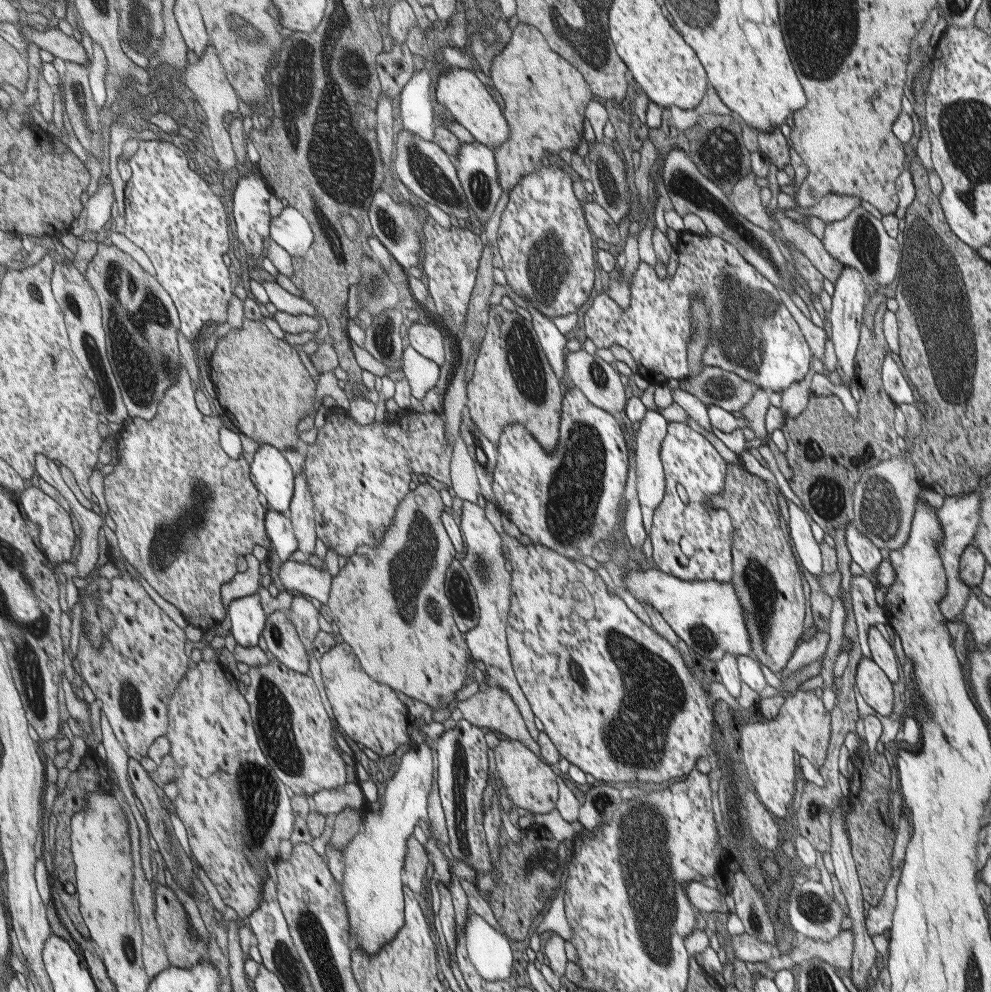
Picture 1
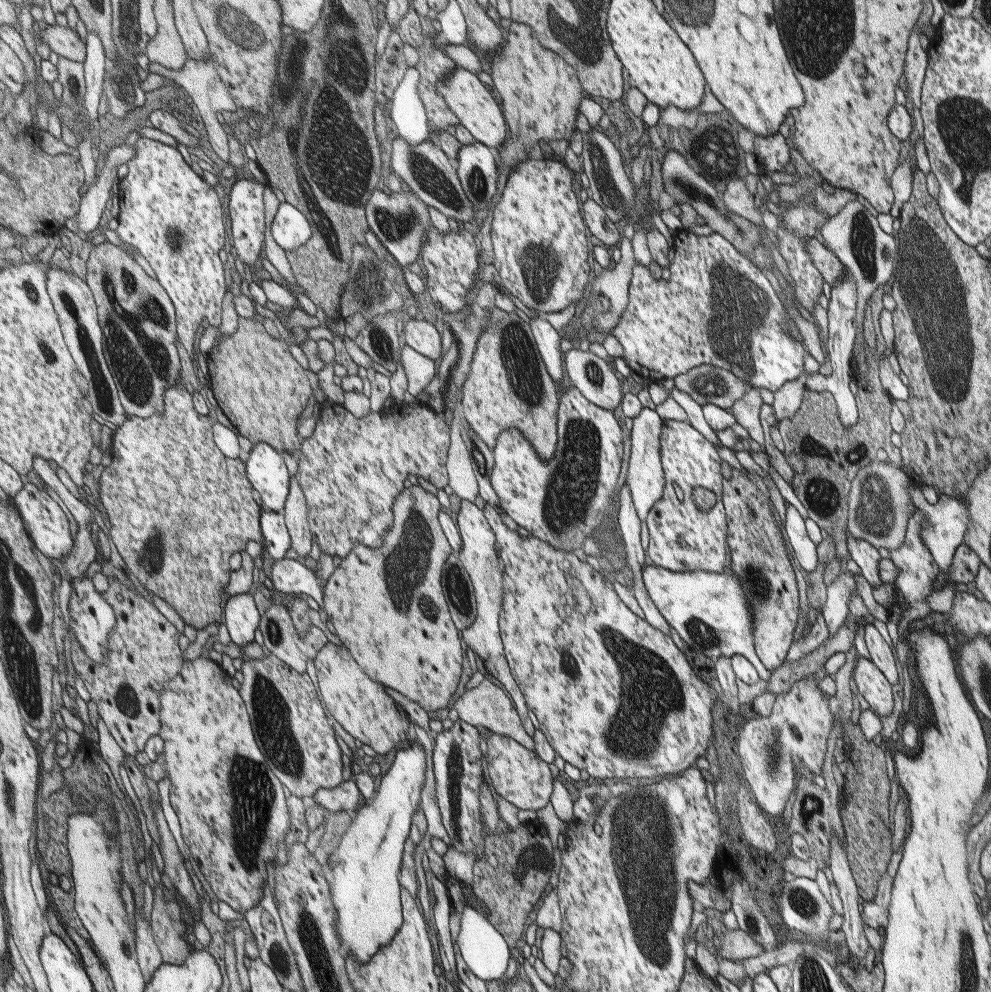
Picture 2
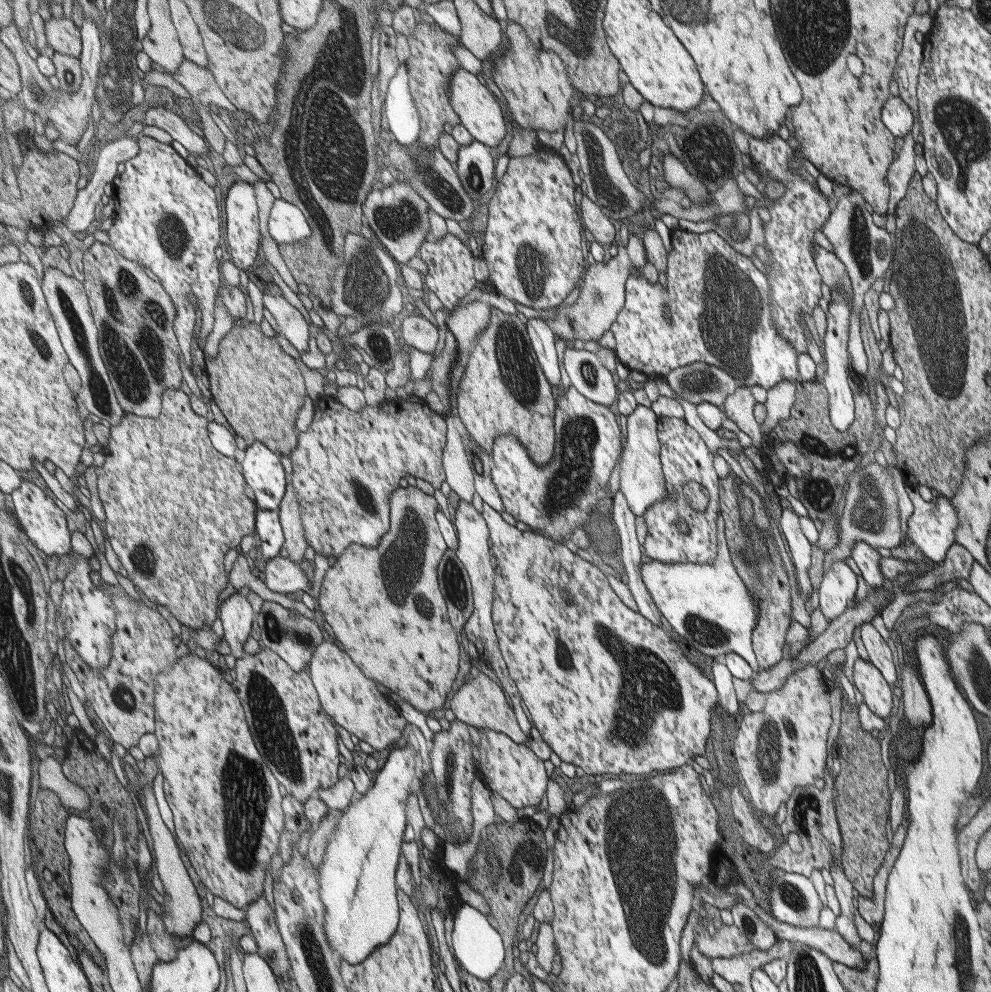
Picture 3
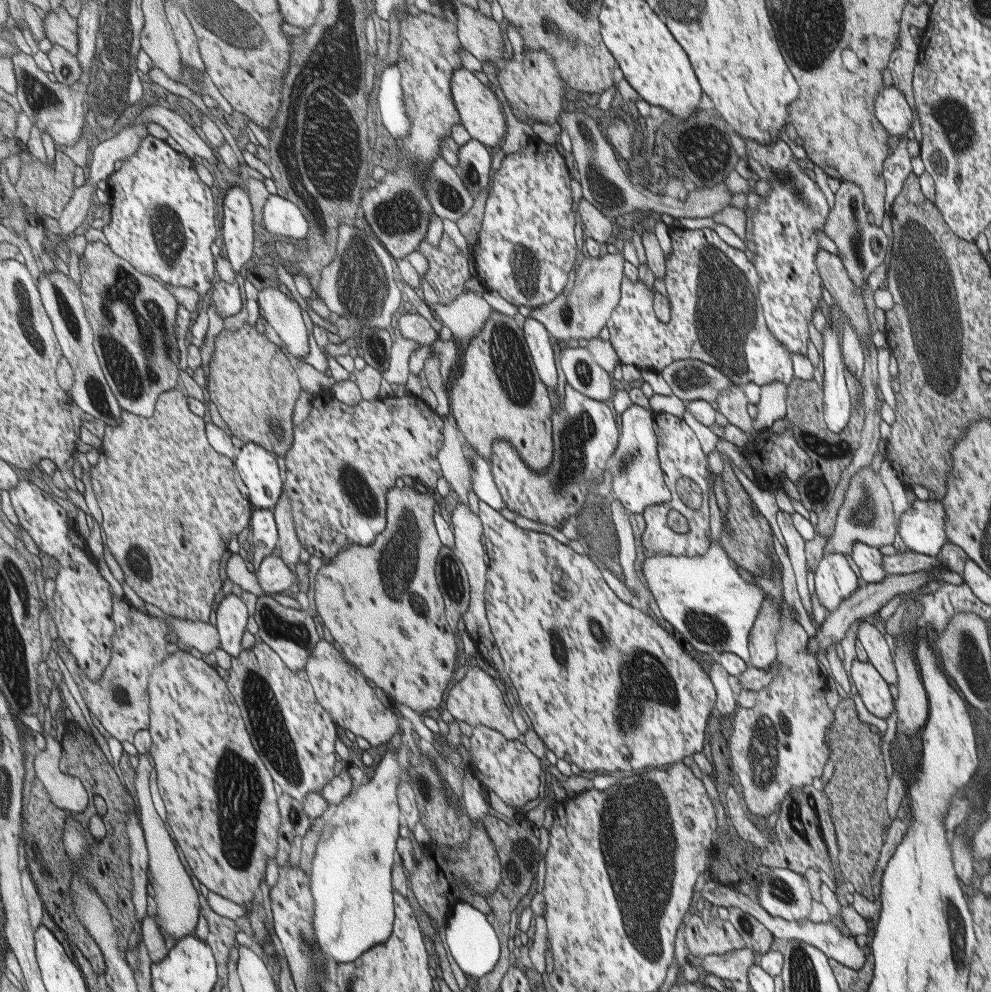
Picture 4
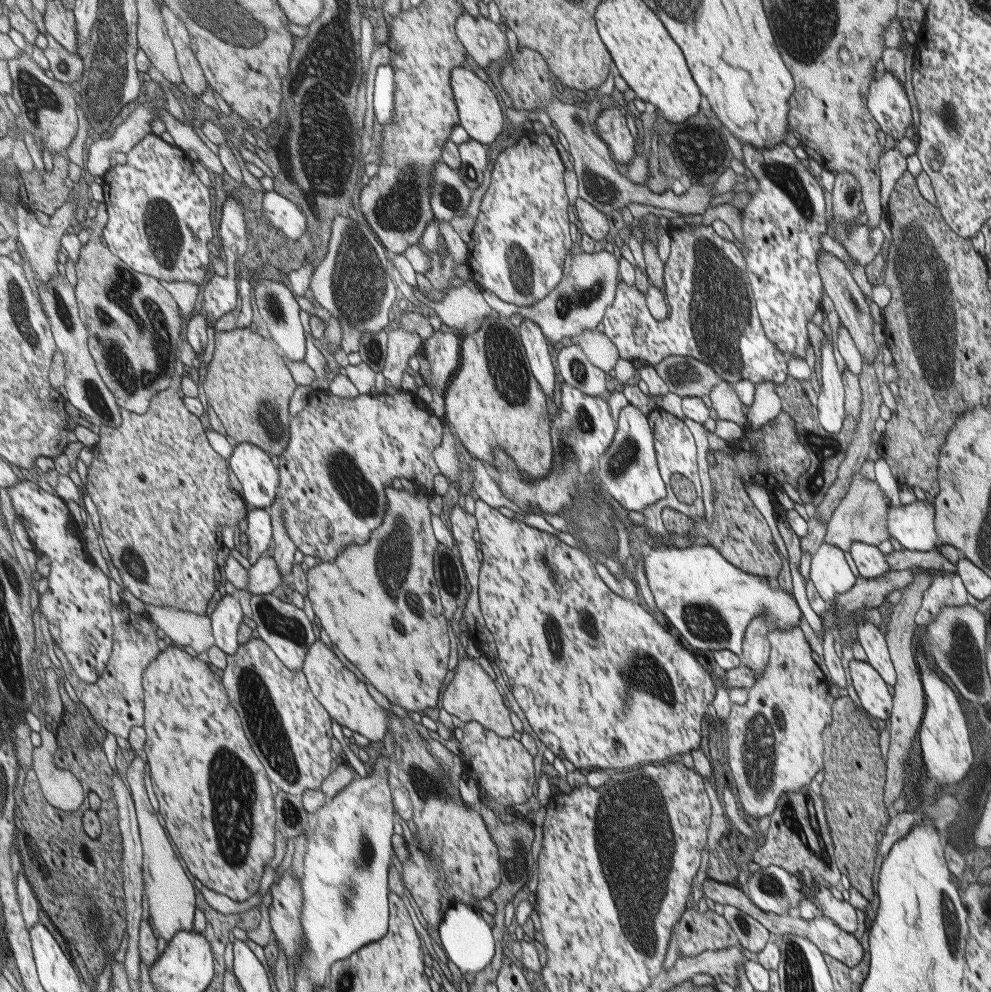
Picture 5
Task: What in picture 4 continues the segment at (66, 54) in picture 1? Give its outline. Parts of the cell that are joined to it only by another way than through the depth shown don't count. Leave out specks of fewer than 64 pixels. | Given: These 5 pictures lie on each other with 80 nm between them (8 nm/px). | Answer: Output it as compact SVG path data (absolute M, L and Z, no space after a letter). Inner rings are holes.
M51 12L45 18L45 24L45 34L52 44L58 44L69 52L78 54L80 48L77 18L69 16L69 12Z

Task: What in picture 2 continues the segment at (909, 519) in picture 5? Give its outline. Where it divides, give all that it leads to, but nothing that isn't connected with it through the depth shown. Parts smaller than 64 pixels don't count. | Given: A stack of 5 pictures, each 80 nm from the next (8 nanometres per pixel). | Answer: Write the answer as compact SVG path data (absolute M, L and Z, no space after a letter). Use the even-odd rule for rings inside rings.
M911 488L911 490L908 490L908 493L914 508L919 509L924 514L924 522L922 522L922 528L920 528L920 537L932 554L936 566L940 568L940 571L945 572L951 565L955 549L963 543L963 535L970 521L966 500L962 497L951 497L945 493L939 493L937 502L929 504L923 499L921 489Z

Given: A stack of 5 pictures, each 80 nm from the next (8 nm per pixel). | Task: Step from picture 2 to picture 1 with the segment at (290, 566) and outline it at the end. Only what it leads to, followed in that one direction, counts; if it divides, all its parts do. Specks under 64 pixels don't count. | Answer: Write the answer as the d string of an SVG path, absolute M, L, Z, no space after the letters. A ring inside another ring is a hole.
M289 558L284 561L279 571L279 578L286 591L294 592L296 595L300 593L308 595L321 604L329 603L334 577L326 569L315 568L309 563L299 563Z

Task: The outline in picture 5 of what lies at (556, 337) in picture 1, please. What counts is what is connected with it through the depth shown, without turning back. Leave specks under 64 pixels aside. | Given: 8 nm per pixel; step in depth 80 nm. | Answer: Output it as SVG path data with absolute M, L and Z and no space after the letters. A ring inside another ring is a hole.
M529 318L524 319L519 327L521 340L525 347L533 376L541 383L547 396L552 398L557 388L554 356L549 349L549 340L539 323Z

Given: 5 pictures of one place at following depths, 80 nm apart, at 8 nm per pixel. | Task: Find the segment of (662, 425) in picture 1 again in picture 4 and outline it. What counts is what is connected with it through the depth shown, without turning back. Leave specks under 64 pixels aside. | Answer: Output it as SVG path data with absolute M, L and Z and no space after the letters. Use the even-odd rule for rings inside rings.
M633 404L620 416L621 434L613 454L606 460L605 471L611 474L611 497L619 499L630 513L641 514L645 507L671 498L658 463L655 420L652 411Z

